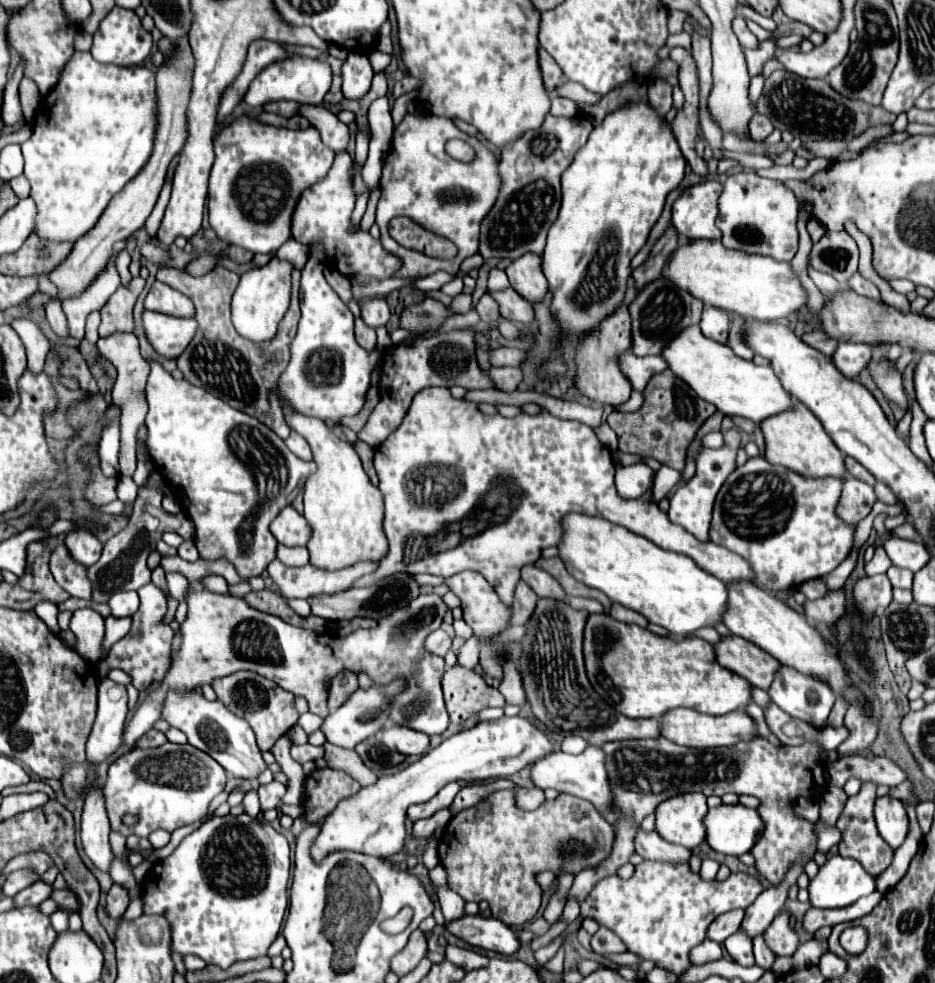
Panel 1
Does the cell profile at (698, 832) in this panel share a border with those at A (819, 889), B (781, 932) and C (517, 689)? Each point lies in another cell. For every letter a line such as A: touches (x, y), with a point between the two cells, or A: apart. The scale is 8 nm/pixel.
A: apart
B: apart
C: apart

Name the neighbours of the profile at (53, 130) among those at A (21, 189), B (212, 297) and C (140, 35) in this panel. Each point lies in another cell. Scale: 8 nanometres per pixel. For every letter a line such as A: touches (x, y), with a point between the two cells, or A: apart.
A: touches (27, 184)
B: apart
C: touches (111, 64)

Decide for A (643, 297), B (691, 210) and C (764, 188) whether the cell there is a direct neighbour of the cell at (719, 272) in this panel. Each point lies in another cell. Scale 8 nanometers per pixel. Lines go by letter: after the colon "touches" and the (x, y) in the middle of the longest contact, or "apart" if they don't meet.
A: touches (684, 289)
B: touches (705, 238)
C: touches (752, 253)

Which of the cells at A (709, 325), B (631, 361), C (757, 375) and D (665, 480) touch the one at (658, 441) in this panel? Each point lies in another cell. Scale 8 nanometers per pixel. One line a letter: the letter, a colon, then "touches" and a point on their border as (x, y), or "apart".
A: apart
B: touches (653, 376)
C: touches (692, 389)
D: touches (671, 467)

